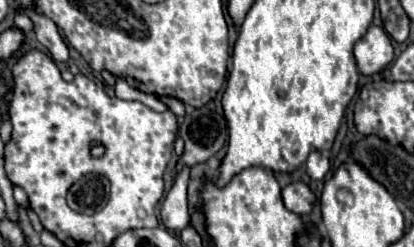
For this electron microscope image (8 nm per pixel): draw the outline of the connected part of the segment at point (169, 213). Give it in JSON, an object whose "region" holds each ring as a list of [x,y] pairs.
{"region":[[[183,166],[177,174],[173,188],[167,192],[165,202],[161,204],[161,220],[169,230],[183,230],[189,224],[187,180],[189,180],[189,168]]]}

